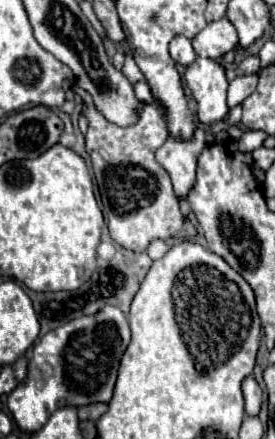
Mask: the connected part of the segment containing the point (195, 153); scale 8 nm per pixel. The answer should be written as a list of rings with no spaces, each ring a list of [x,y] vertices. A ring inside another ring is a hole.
[[[195,128],[191,140],[179,140],[177,136],[169,136],[169,140],[155,152],[157,162],[169,172],[173,180],[177,198],[187,196],[191,186],[195,184],[197,160],[203,148],[205,148],[203,128]]]

